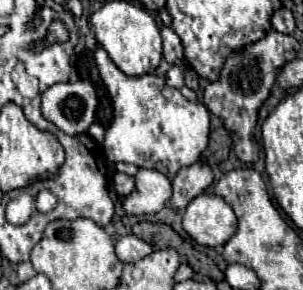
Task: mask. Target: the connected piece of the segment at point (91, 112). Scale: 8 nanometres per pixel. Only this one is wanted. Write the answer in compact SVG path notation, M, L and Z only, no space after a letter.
M62 82L42 94L42 114L66 134L82 134L96 116L96 90L90 82Z

